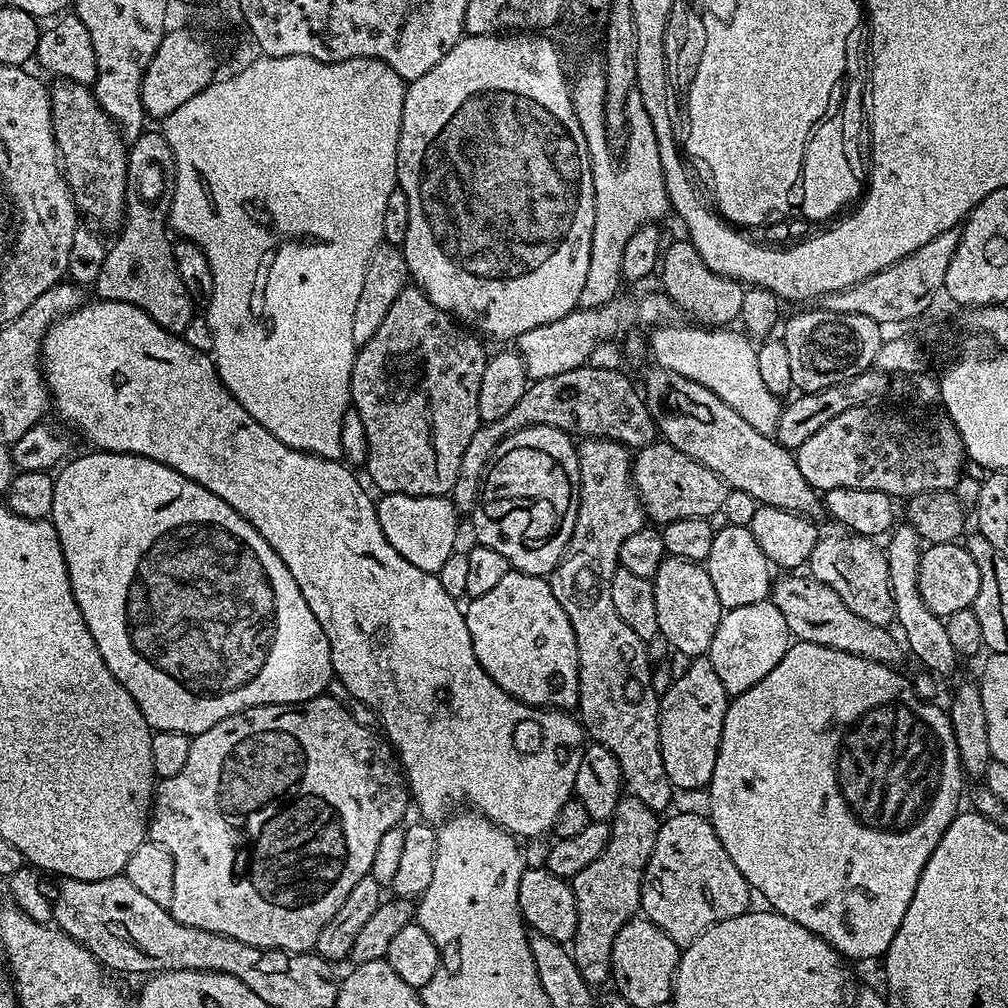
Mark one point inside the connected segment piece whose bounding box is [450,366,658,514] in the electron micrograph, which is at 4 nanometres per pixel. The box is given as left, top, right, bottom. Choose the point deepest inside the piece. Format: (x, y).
(601, 403)

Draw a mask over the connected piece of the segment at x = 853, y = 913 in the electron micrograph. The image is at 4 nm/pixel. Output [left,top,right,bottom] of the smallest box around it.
[710,641,966,961]

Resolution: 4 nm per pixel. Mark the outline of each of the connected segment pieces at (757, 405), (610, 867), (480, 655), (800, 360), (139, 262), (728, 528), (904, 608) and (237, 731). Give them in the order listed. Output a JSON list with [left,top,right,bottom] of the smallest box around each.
[[646,326,782,437],[570,794,661,986],[464,570,580,710],[782,312,882,393],[94,129,196,335],[706,523,774,610],[886,522,958,678],[148,694,410,952]]

